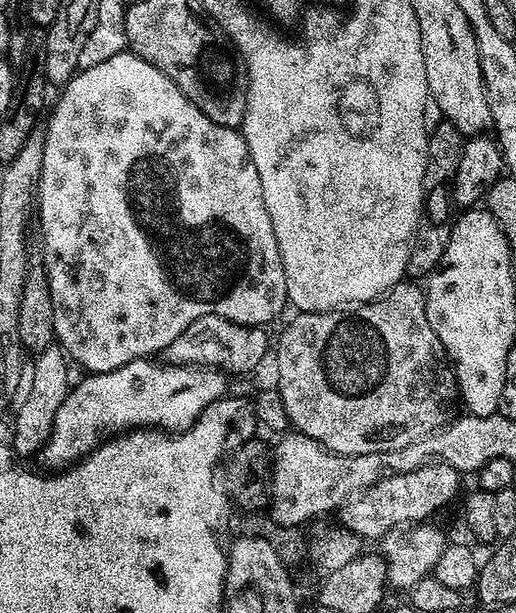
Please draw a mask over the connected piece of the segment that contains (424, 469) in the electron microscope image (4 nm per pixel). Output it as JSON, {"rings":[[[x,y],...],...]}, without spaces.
{"rings":[[[428,461],[412,471],[388,473],[342,508],[342,526],[364,540],[375,541],[393,527],[430,520],[434,511],[441,510],[458,493],[459,479],[460,472],[442,461]]]}

